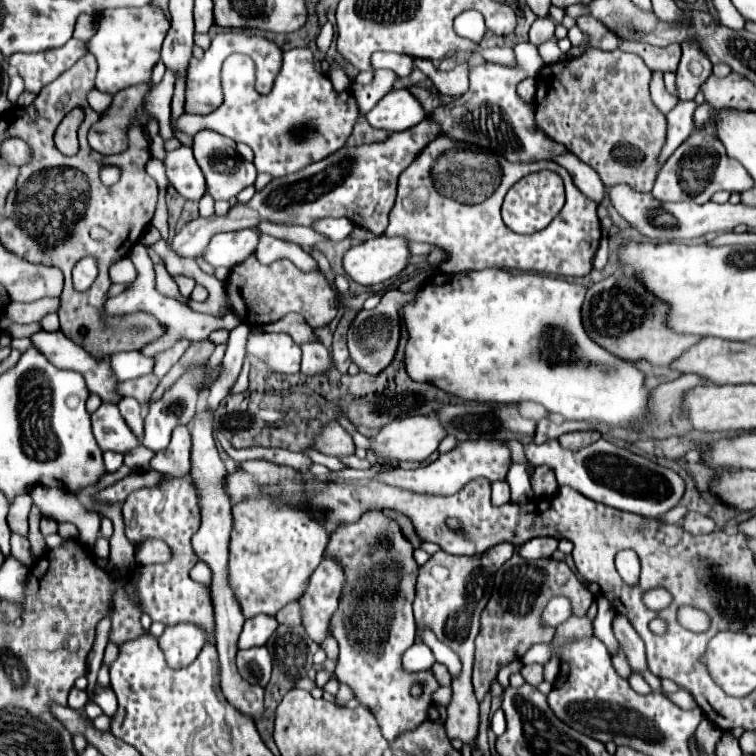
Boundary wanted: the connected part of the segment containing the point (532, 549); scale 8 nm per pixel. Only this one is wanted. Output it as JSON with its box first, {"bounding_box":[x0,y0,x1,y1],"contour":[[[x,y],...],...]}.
{"bounding_box":[521,537,557,559],"contour":[[[537,537],[521,545],[521,555],[525,555],[527,559],[541,559],[541,557],[551,557],[555,549],[557,549],[557,539]]]}

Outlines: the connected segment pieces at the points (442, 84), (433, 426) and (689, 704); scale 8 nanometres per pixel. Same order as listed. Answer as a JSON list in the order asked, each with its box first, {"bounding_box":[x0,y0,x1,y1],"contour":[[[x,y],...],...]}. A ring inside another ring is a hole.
[{"bounding_box":[415,58,469,97],"contour":[[[415,58],[415,68],[420,69],[433,81],[441,95],[457,97],[469,89],[468,63],[461,63],[451,71],[439,71],[428,59]]]},{"bounding_box":[339,415,445,463],"contour":[[[417,415],[417,417],[409,417],[409,419],[395,419],[393,423],[385,425],[375,437],[363,437],[361,433],[357,433],[357,429],[345,417],[341,417],[339,423],[353,435],[357,447],[373,451],[377,457],[381,457],[383,461],[391,461],[391,463],[425,461],[437,449],[439,441],[445,437],[445,429],[441,427],[441,423],[437,423],[435,417],[425,417],[425,415]]]},{"bounding_box":[665,691,697,709],"contour":[[[677,691],[677,693],[665,693],[669,699],[673,699],[673,703],[677,703],[681,709],[693,709],[697,703],[693,701],[693,697],[687,691]]]}]

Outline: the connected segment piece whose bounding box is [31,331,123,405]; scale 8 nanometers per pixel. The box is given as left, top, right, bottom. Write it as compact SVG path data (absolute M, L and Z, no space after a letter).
M39 331L35 335L31 335L33 339L33 345L37 349L41 349L41 353L53 363L57 365L59 369L71 369L71 371L77 371L85 377L85 383L89 387L89 393L95 393L101 397L101 401L105 403L119 403L123 397L117 393L117 385L119 381L115 379L113 375L113 369L111 369L111 359L109 355L105 355L103 359L95 359L93 355L89 355L89 351L85 351L81 345L77 345L73 339L69 339L63 331L53 331L53 333L47 333L47 331Z

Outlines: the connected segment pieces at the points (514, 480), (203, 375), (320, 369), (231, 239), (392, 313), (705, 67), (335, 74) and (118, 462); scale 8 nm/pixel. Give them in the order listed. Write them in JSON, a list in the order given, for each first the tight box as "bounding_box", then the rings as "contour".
[{"bounding_box":[507,463,534,503],"contour":[[[515,463],[511,467],[511,471],[507,475],[507,483],[511,487],[511,501],[513,503],[526,503],[534,498],[525,463]]]},{"bounding_box":[143,363,221,451],"contour":[[[207,363],[203,365],[193,365],[189,367],[165,393],[161,399],[157,401],[151,401],[149,405],[149,411],[145,415],[145,435],[143,435],[143,445],[153,449],[153,451],[161,451],[169,445],[171,441],[171,431],[177,427],[177,425],[187,425],[191,423],[193,415],[195,415],[195,409],[197,409],[197,399],[201,395],[203,389],[209,389],[209,385],[221,375],[221,365],[217,365],[215,369],[209,369]]]},{"bounding_box":[301,343,333,375],"contour":[[[305,343],[303,349],[303,361],[301,361],[301,373],[303,375],[321,375],[327,373],[333,367],[333,359],[329,351],[323,347],[323,343]]]},{"bounding_box":[203,229,259,267],"contour":[[[243,229],[233,233],[219,233],[215,235],[207,249],[203,251],[203,259],[213,267],[235,267],[237,263],[245,261],[257,247],[259,233],[255,229]]]},{"bounding_box":[347,289,417,375],"contour":[[[391,289],[381,297],[381,301],[375,309],[371,309],[371,311],[363,309],[357,313],[357,317],[347,333],[347,345],[349,345],[353,363],[361,371],[377,375],[377,371],[383,371],[391,363],[391,359],[397,351],[397,343],[399,343],[399,307],[403,303],[411,301],[415,297],[415,293],[417,293],[417,289],[411,293],[401,293],[399,289]]]},{"bounding_box":[677,43,711,99],"contour":[[[685,43],[683,57],[677,69],[677,89],[679,99],[693,99],[699,91],[699,87],[709,79],[711,75],[711,61],[703,55],[703,51],[697,51],[693,43]]]},{"bounding_box":[329,67,351,91],"contour":[[[331,67],[329,79],[331,79],[335,91],[347,91],[347,89],[351,87],[351,81],[347,79],[347,75],[345,75],[341,69],[337,69],[337,67]]]},{"bounding_box":[103,451,123,473],"contour":[[[105,451],[103,453],[103,459],[105,459],[105,467],[113,473],[117,471],[121,465],[123,465],[123,455],[121,453],[115,453],[115,451]]]}]

